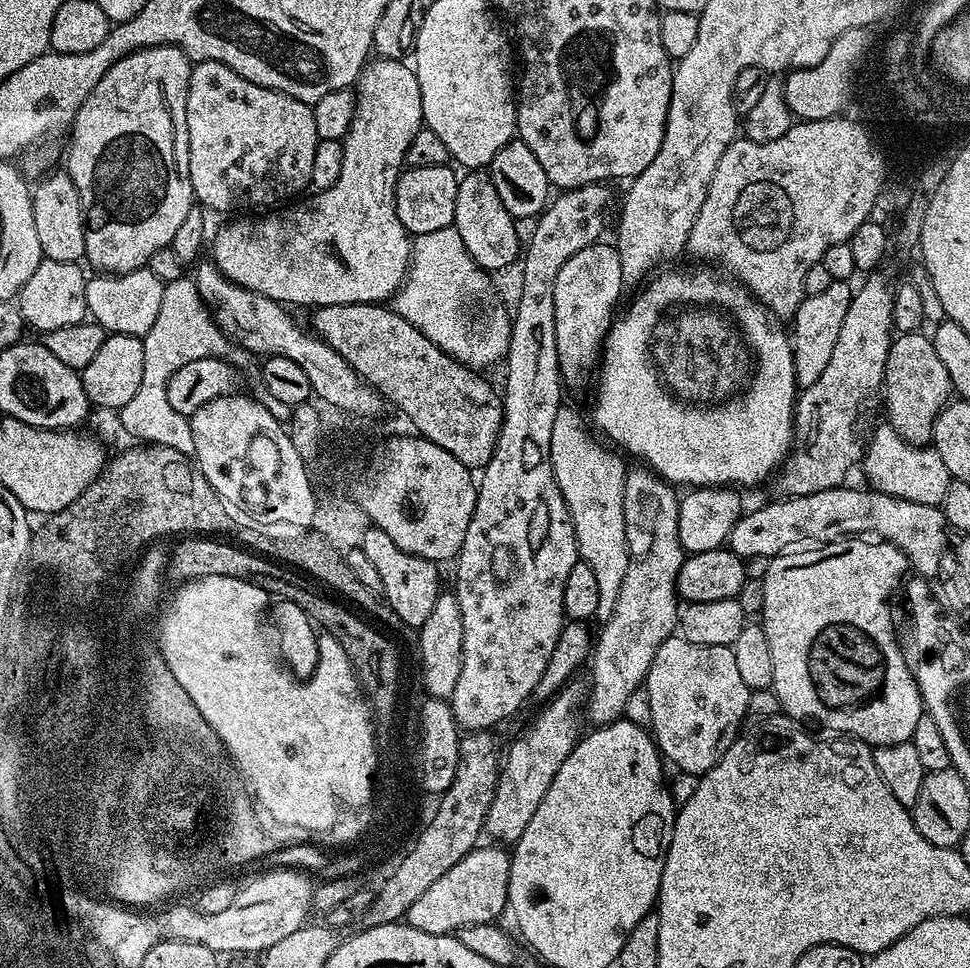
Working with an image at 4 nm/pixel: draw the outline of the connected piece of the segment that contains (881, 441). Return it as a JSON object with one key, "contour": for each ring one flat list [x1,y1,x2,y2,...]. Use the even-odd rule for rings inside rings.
{"contour":[[881,422,873,430,872,437,867,437,862,457,863,468,865,478,872,483,869,485,875,491,926,506,940,505,942,498,946,498,946,486,950,486,953,480,941,455,932,446,911,445,887,422]]}

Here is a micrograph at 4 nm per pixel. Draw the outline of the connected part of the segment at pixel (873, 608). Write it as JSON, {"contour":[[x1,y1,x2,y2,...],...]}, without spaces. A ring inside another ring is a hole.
{"contour":[[845,538,833,540,830,544,822,544,815,548,805,548,786,554,773,556,767,561,768,569,764,572,764,620,762,627,766,634,766,642,770,642,770,658,774,662,774,678,771,689,780,700,783,715,792,717,805,725,817,724,820,728,829,728,829,733,843,734,848,738,864,741,869,746,881,744,897,744,911,740,914,726,918,726,918,718,925,715,924,703,916,685,916,677,912,674,909,657,904,657,900,644,896,641,896,628,892,625,892,608,888,599,896,592,896,587,905,579,904,571,909,571,908,559,893,544,879,538]]}

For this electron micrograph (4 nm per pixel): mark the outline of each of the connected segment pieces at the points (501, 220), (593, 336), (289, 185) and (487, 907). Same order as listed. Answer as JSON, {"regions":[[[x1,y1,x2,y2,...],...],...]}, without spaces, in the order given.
{"regions":[[[472,170,464,176,457,181,459,188,458,198,455,199,453,227,461,235,467,252,487,272,502,270,515,260,517,263,522,252,522,243,517,236,516,220,498,197,491,175,482,170]],[[597,242,586,246,586,250,578,250,578,254,574,254,574,258,570,258,562,270,558,270,558,278,554,282,556,345,560,374,565,385,574,383,583,368,597,367,617,311,620,288,625,287,622,262,615,247,611,243,604,243]],[[202,60,193,63,186,94,186,130,192,194,205,209,232,212,228,214,239,213,236,212,239,208,268,210,299,197,303,193,300,191,310,185,314,150,318,150,321,140,314,127,312,105,285,92,246,82,242,74,234,74,234,70,222,62]],[[477,846,467,852,459,862,450,866,414,906,410,906,406,923,412,928,422,930,426,934,447,936,455,934,462,926,471,924,491,924,499,921,508,908,508,883,510,882,510,866,512,861,503,847,484,848]]]}

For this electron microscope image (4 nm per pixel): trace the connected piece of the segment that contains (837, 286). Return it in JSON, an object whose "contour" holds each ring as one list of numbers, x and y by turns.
{"contour":[[832,280,821,292,805,295,798,306,796,315,791,317,790,339,792,357,796,362,796,378,801,385,811,384,830,362,830,354,834,354,834,346,838,342,838,333,842,331,842,321,846,319,846,310,850,310,850,302,854,288,847,280]]}

